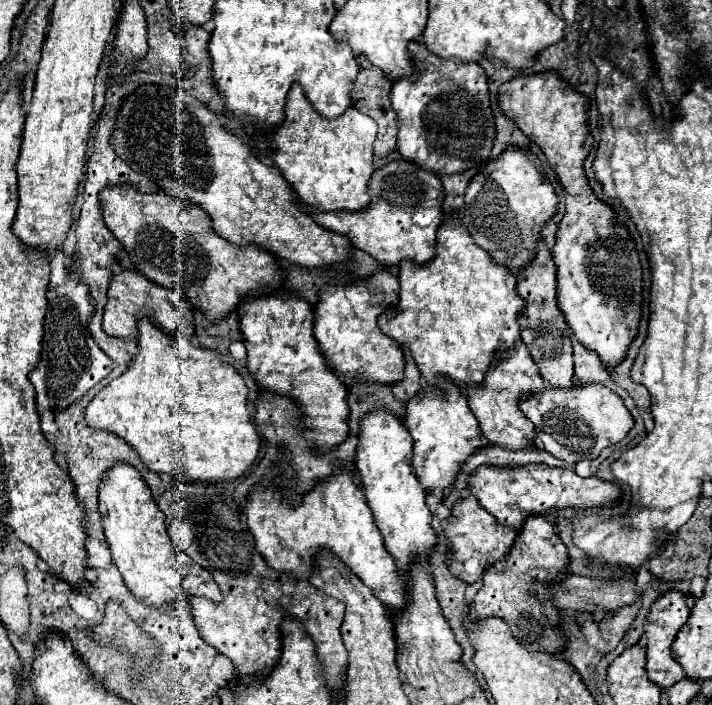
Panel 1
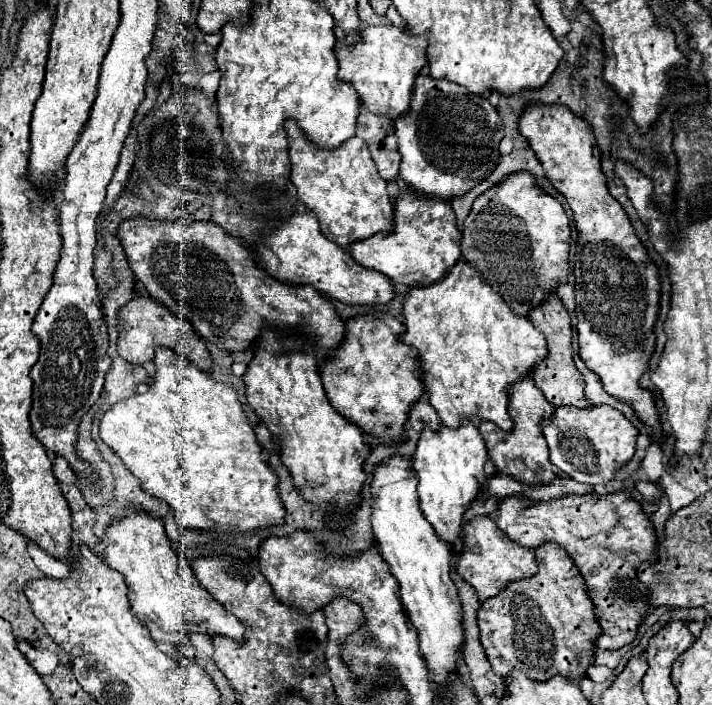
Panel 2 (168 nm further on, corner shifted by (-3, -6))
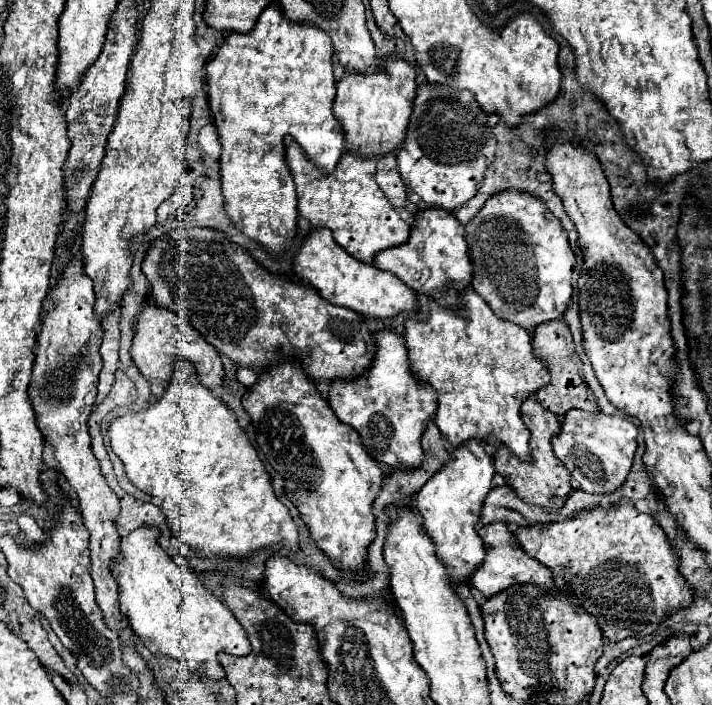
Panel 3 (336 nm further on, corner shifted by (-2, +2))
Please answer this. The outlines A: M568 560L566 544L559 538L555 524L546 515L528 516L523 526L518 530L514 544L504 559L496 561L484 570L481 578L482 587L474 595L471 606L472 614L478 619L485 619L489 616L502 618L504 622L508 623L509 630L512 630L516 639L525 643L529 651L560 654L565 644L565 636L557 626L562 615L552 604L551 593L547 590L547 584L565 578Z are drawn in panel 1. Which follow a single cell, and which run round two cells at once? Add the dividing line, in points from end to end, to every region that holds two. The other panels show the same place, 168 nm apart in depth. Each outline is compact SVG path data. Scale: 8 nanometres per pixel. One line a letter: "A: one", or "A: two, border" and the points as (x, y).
A: one

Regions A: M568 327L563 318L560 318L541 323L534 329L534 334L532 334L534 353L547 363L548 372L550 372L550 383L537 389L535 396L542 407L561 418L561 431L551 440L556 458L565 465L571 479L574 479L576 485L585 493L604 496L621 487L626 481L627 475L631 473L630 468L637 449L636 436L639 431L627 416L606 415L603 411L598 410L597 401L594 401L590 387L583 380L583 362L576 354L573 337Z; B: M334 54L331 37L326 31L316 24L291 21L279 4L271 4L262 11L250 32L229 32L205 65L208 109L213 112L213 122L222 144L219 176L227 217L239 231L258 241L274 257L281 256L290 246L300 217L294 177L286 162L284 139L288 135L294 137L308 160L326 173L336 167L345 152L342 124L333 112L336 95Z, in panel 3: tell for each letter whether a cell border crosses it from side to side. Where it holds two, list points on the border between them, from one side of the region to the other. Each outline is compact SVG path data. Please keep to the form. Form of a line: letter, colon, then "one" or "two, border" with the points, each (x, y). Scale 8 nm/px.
A: two, border (597, 410), (588, 411), (574, 407), (570, 408), (560, 417)
B: one

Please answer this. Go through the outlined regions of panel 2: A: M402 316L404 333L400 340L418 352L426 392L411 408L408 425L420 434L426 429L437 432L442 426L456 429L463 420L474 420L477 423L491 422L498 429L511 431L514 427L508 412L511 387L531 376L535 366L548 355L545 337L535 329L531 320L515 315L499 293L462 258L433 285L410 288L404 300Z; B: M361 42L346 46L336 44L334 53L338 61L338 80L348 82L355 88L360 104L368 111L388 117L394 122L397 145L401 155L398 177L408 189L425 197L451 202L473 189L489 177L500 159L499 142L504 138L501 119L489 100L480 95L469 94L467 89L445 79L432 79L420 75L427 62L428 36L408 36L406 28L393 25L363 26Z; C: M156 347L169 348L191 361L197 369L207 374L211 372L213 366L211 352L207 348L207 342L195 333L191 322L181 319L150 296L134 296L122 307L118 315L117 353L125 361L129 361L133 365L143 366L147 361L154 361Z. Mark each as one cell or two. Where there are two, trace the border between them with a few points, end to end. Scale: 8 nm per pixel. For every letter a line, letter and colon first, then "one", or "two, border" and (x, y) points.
A: two, border (425, 394), (434, 410), (442, 425)
B: two, border (419, 75), (413, 83), (408, 109), (393, 121)
C: one

